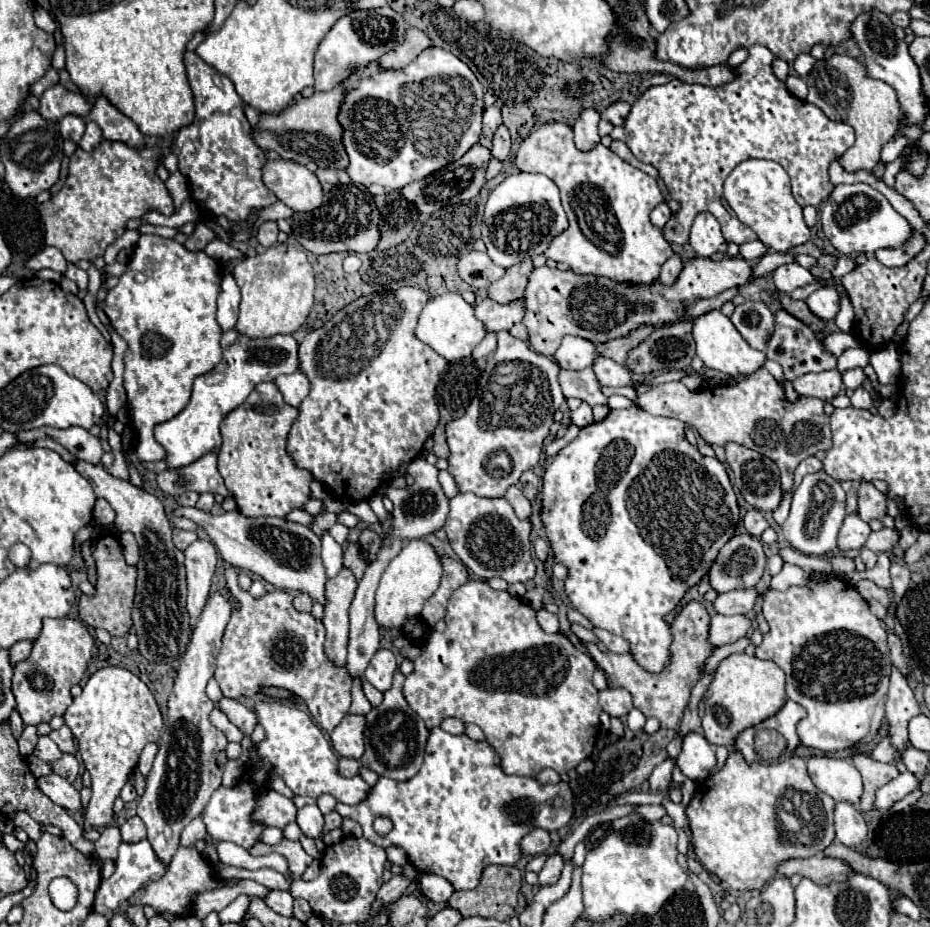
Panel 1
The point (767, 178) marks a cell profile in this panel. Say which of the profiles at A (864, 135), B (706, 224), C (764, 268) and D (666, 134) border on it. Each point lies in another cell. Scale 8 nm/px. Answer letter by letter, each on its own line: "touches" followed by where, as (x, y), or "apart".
A: apart
B: apart
C: touches (779, 251)
D: touches (770, 160)

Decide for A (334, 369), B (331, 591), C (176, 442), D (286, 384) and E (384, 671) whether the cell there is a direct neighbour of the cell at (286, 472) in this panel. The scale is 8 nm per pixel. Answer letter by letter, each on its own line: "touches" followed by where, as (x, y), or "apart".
A: touches (289, 454)
B: apart
C: touches (235, 408)
D: touches (282, 396)
E: apart

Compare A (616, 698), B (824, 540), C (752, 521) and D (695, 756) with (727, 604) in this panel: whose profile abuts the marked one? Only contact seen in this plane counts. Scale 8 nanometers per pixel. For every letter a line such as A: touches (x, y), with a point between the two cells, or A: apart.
A: apart
B: apart
C: apart
D: apart

